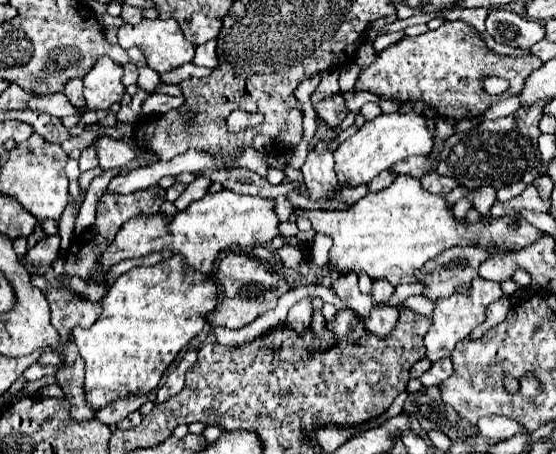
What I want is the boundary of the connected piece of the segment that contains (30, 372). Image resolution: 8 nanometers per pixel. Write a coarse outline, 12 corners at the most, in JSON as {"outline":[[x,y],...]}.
{"outline":[[35,363],[24,371],[27,381],[55,375],[64,365],[41,366]]}

